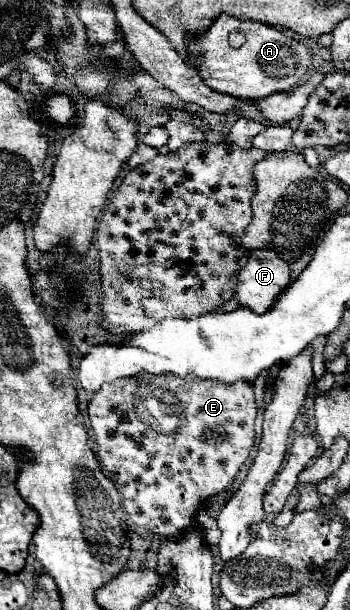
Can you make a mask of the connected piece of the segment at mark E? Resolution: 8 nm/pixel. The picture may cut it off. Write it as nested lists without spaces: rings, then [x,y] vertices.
[[[161,374],[161,376],[129,376],[127,380],[119,380],[115,384],[103,384],[103,388],[93,396],[93,400],[89,402],[89,418],[85,413],[79,412],[79,421],[85,427],[88,436],[89,446],[95,454],[95,460],[97,460],[97,466],[99,470],[115,484],[119,492],[119,498],[121,500],[121,508],[125,512],[125,518],[127,518],[127,529],[132,527],[147,528],[149,532],[157,534],[157,536],[165,536],[165,538],[171,538],[171,536],[177,536],[181,534],[193,520],[195,520],[195,514],[197,510],[201,508],[201,504],[213,496],[213,494],[219,494],[223,492],[237,476],[237,472],[241,470],[241,466],[245,464],[245,460],[249,458],[249,452],[253,448],[253,442],[255,442],[255,416],[257,416],[257,404],[255,404],[255,396],[253,396],[253,386],[247,384],[247,382],[235,382],[235,384],[217,384],[213,380],[203,380],[203,382],[193,382],[193,394],[177,394],[181,388],[181,380],[177,376],[171,376],[171,374]]]

